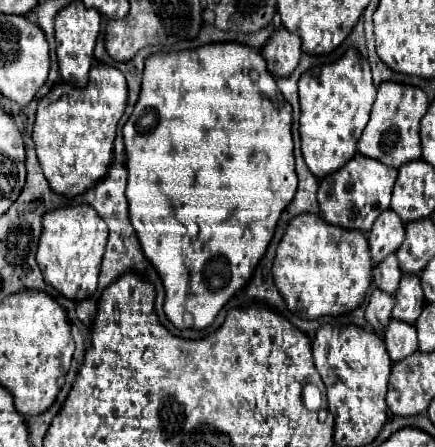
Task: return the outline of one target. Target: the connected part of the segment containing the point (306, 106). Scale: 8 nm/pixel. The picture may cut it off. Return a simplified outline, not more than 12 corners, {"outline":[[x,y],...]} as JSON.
{"outline":[[358,49],[298,81],[308,169],[356,155],[376,87]]}

